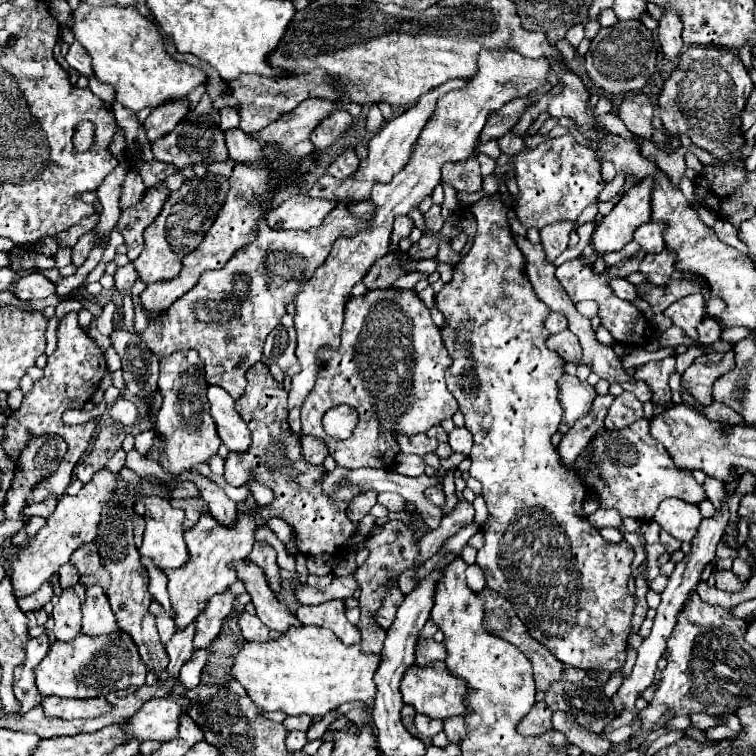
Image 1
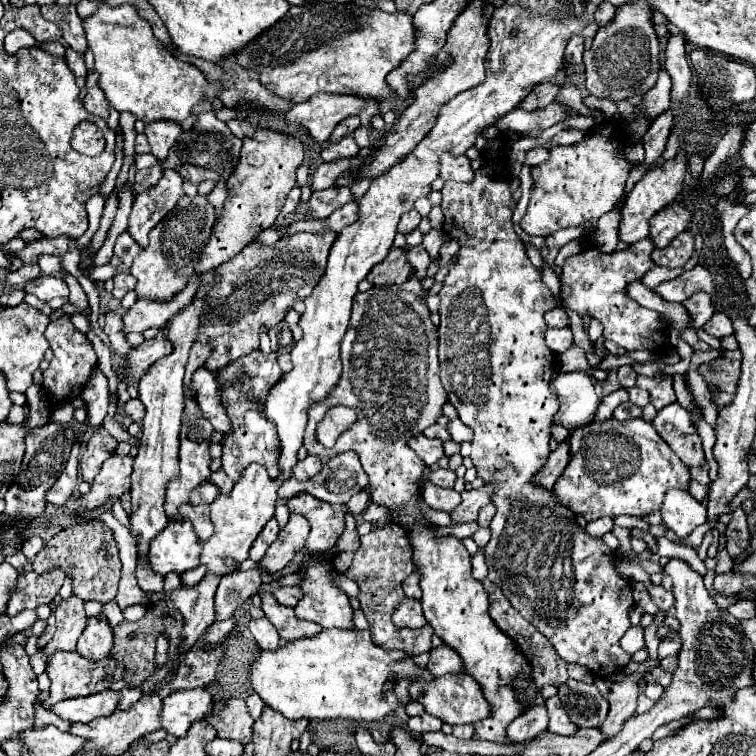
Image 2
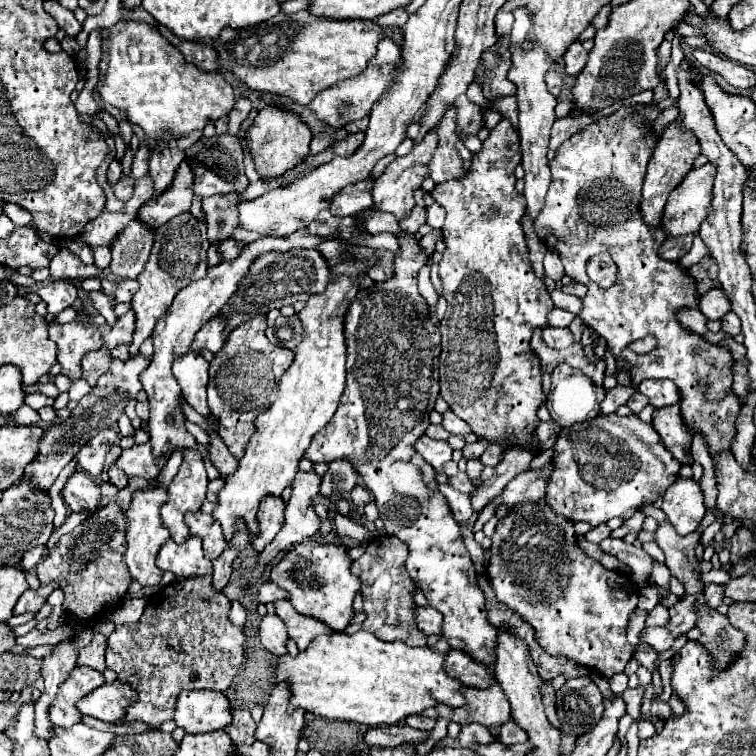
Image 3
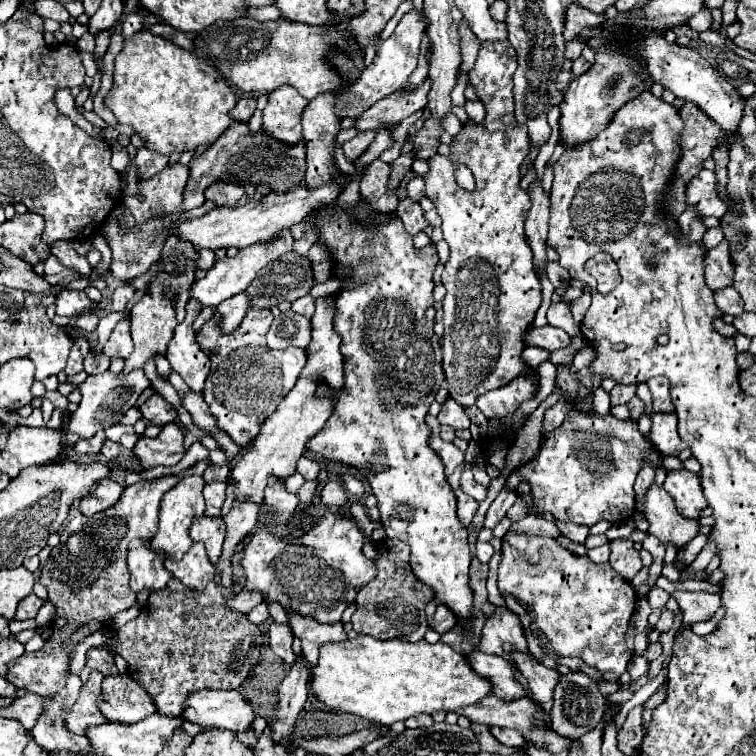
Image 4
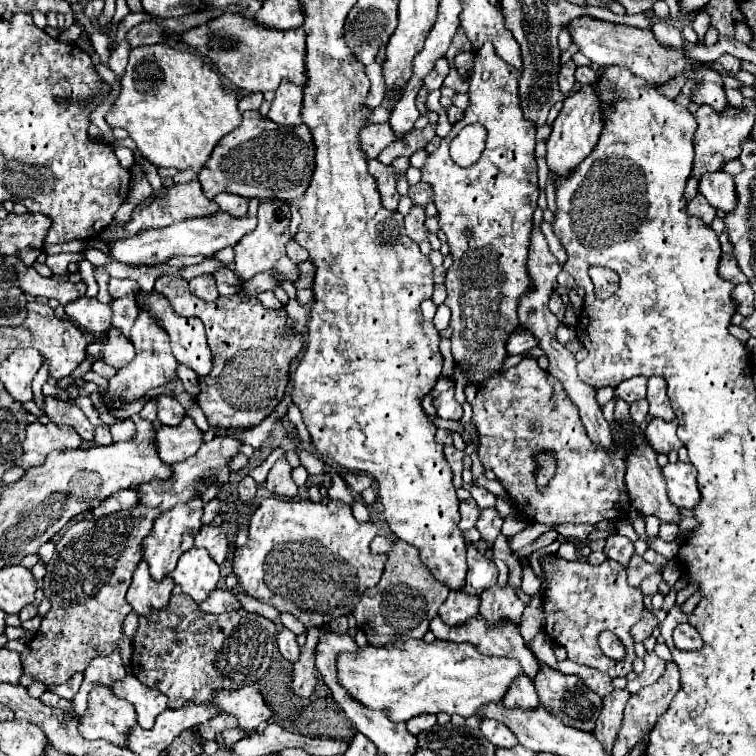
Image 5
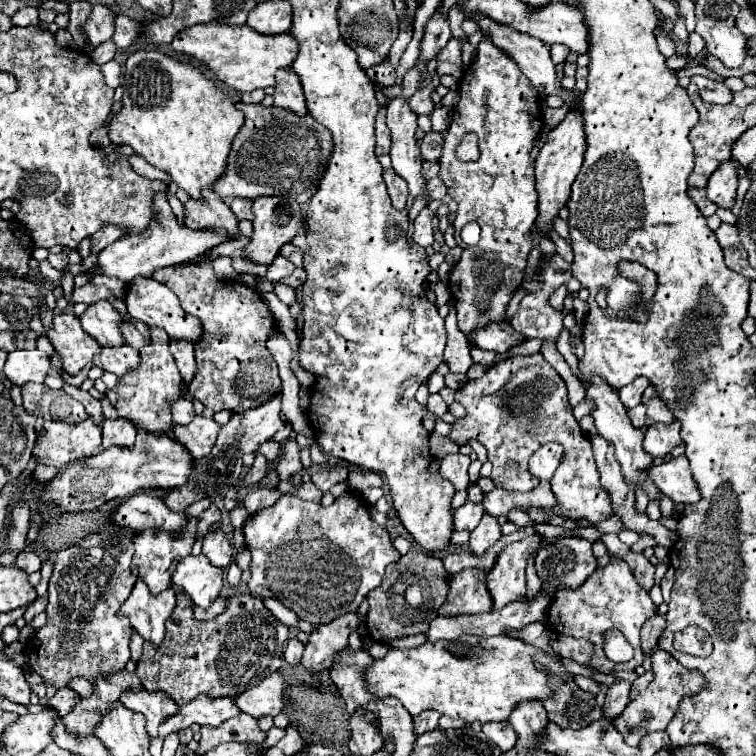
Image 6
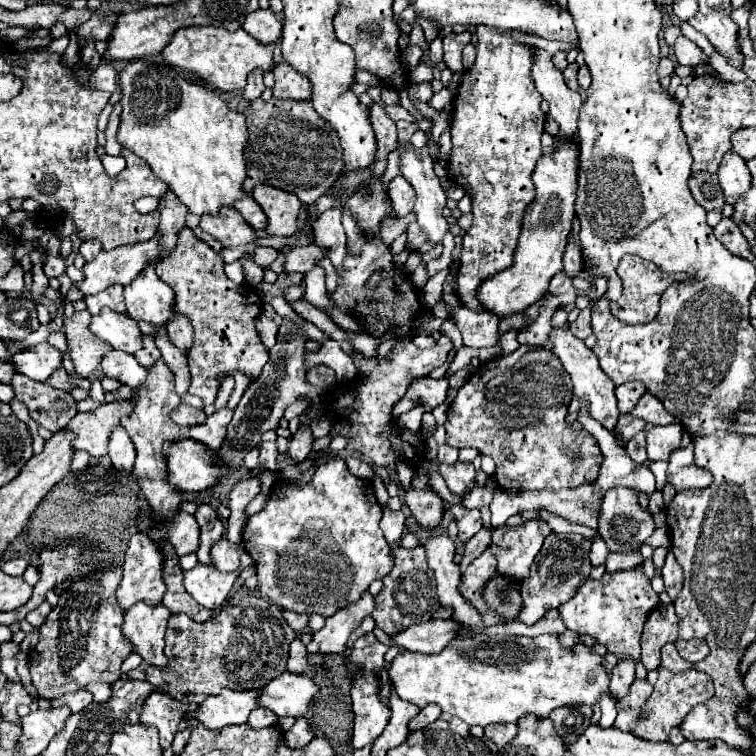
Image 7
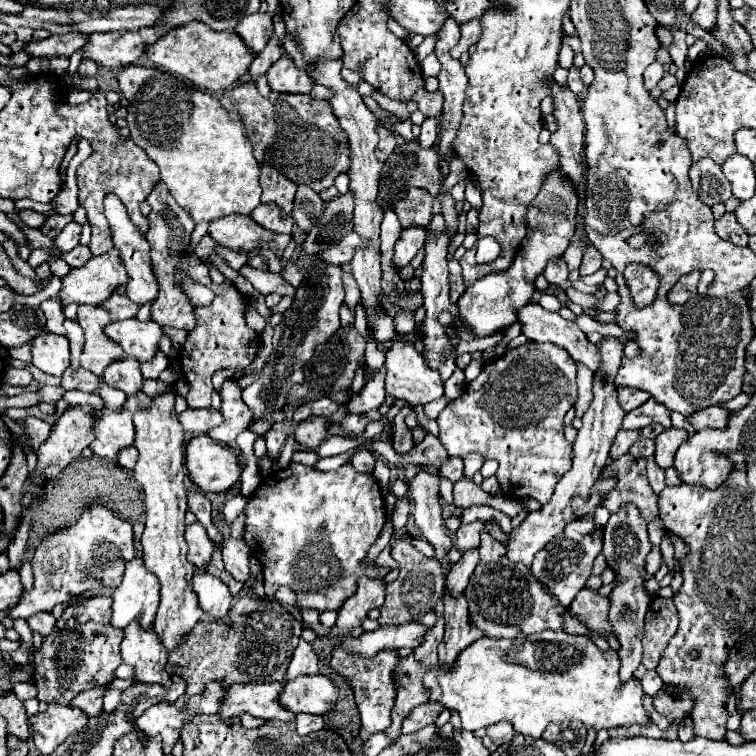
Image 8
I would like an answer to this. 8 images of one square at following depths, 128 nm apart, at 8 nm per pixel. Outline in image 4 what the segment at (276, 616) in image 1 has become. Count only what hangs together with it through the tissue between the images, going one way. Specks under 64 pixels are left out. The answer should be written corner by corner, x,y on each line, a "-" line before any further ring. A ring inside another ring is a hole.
290,612
288,624
292,628
292,634
302,640
302,654
304,654
306,662
310,662
310,664
314,664
314,660
318,660
318,646
320,644
346,640
346,632
342,628
342,622
320,624
318,620
312,620
310,616
298,616
298,614

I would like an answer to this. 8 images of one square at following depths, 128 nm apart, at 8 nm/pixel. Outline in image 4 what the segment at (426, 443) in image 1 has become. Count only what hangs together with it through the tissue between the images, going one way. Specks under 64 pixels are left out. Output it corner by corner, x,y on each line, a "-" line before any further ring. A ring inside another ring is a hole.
427,414
426,423
430,428
430,438
428,444
430,448
440,456
440,460
444,462
444,474
450,476
462,462
464,462
464,452
460,452
452,442
444,442
439,436
440,422
436,417

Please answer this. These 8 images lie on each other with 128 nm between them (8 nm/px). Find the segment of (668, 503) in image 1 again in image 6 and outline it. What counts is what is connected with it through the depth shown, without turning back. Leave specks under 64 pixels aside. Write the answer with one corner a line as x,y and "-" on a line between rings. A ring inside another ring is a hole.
678,456
660,466
654,466
650,470
650,476
654,484
658,484
658,488
674,502
692,504
700,500
700,492
694,484
686,456

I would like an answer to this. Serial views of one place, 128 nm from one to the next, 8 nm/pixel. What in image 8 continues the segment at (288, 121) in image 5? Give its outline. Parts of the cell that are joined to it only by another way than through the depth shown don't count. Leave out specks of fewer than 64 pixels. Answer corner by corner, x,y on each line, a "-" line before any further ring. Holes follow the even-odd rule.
280,58
268,72
266,72
268,84
274,92
286,92
286,94
310,94
314,82
310,76
296,68
292,58

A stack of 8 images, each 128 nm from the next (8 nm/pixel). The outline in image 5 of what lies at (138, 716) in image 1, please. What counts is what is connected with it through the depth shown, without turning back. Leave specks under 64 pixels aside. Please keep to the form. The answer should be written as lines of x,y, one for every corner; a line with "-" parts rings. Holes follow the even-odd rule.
244,686
238,690
218,688
214,692
212,704
220,708
224,714
234,716
238,720
238,726
246,732
256,730
260,722
272,718
272,712
262,700
262,694
256,686

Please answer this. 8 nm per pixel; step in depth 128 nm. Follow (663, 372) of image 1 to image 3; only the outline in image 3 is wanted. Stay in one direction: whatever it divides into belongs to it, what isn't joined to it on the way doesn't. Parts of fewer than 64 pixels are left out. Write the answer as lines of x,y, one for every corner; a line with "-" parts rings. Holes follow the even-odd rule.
642,380
638,384
638,390
644,396
648,396
654,408
664,408
664,406
672,406
680,402
678,388
672,380

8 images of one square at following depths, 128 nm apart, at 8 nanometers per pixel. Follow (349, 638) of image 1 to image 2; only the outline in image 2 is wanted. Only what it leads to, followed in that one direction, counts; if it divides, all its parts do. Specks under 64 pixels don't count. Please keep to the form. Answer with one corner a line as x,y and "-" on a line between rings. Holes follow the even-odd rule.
306,558
306,566
304,566
306,574
304,574
304,582
300,584
302,588
306,588
306,596
298,602
298,606
294,608
296,616
302,620
310,620
320,624
322,628
354,628
352,624
352,606
348,596
338,590
330,578
330,564
324,562
322,558

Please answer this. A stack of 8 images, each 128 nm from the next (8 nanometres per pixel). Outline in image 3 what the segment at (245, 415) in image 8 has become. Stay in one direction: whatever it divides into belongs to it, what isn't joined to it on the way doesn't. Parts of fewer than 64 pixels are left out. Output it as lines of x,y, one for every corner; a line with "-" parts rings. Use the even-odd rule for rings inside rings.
150,442
122,450
122,454
116,460
116,466
128,478
140,476
144,480
154,480
160,474
160,470
164,468
164,464
158,464
158,460
154,460
154,456
150,456

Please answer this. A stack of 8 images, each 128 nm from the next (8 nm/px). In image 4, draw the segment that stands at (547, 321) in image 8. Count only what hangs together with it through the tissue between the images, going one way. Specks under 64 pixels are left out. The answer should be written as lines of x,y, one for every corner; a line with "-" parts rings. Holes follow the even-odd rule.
652,484
646,492
644,508
644,516
650,522
648,532
656,536
664,546
672,544
676,550
680,550
698,534
698,522
682,520
674,506
674,500
670,500
670,496
666,496
666,490
656,484

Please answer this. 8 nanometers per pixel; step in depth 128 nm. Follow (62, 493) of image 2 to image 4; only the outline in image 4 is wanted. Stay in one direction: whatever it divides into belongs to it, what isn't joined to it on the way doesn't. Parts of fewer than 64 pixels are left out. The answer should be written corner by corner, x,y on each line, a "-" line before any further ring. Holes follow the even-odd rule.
102,478
98,480
98,486
94,488
94,492
90,492
88,496
80,498
80,512
84,516
92,516
96,512
102,512
106,508
110,508
112,504
118,502
118,496
122,496
124,488
116,482
112,482
110,478

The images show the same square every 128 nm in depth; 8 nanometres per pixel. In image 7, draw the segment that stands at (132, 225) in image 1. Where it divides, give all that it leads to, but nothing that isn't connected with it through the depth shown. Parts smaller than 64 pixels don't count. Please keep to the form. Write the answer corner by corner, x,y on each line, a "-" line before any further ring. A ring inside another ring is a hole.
236,94
228,100
228,106
242,112
248,124
250,138
244,146
244,192
252,192
256,184
268,184
296,194
302,204
310,206
330,190
342,170
342,148
338,134
318,116
318,112
314,112
310,100
290,102
272,98
266,102
258,98
254,102
246,102
240,94

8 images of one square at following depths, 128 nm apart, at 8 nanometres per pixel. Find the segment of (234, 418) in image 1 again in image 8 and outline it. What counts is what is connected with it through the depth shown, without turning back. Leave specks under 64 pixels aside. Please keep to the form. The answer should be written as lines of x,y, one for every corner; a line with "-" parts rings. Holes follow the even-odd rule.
106,196
104,200
104,208
106,208
106,218
112,226
112,236
114,236
114,246
122,252
122,260
124,260
124,266
126,266
126,272
128,272
128,284
126,284
126,296
138,304
138,306
144,306
144,304
152,304
156,298
158,298
158,280
154,276
154,270
152,270
152,260
150,260
150,244
146,242
144,236
138,236
138,230
134,230
134,224
132,220
128,218
128,212
126,212
126,206
114,196

